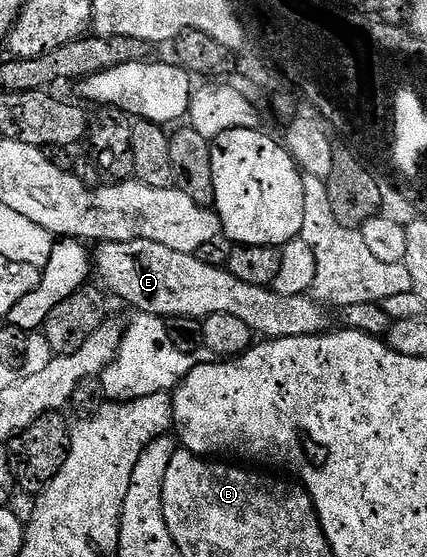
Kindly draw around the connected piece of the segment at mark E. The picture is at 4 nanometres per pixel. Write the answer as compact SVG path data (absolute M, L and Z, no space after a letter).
M105 241L97 244L96 273L109 294L121 297L128 305L140 309L141 314L169 319L168 317L197 317L203 319L221 313L242 319L253 334L264 339L277 337L319 337L329 332L328 313L319 300L311 296L287 297L278 295L269 287L254 287L234 279L227 268L207 265L199 256L170 251L162 243L137 241Z

